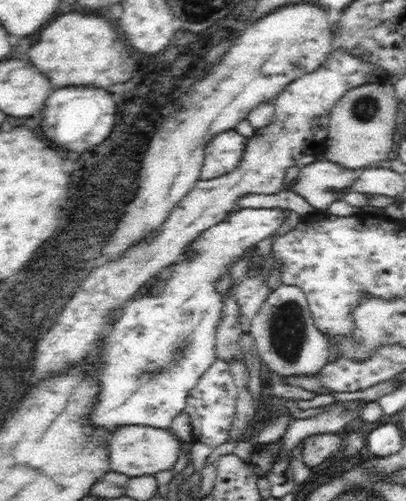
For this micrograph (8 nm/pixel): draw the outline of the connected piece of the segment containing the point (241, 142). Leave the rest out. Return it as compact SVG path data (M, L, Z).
M235 129L214 136L205 146L200 179L212 180L232 172L242 162L246 144L248 137L239 134Z

